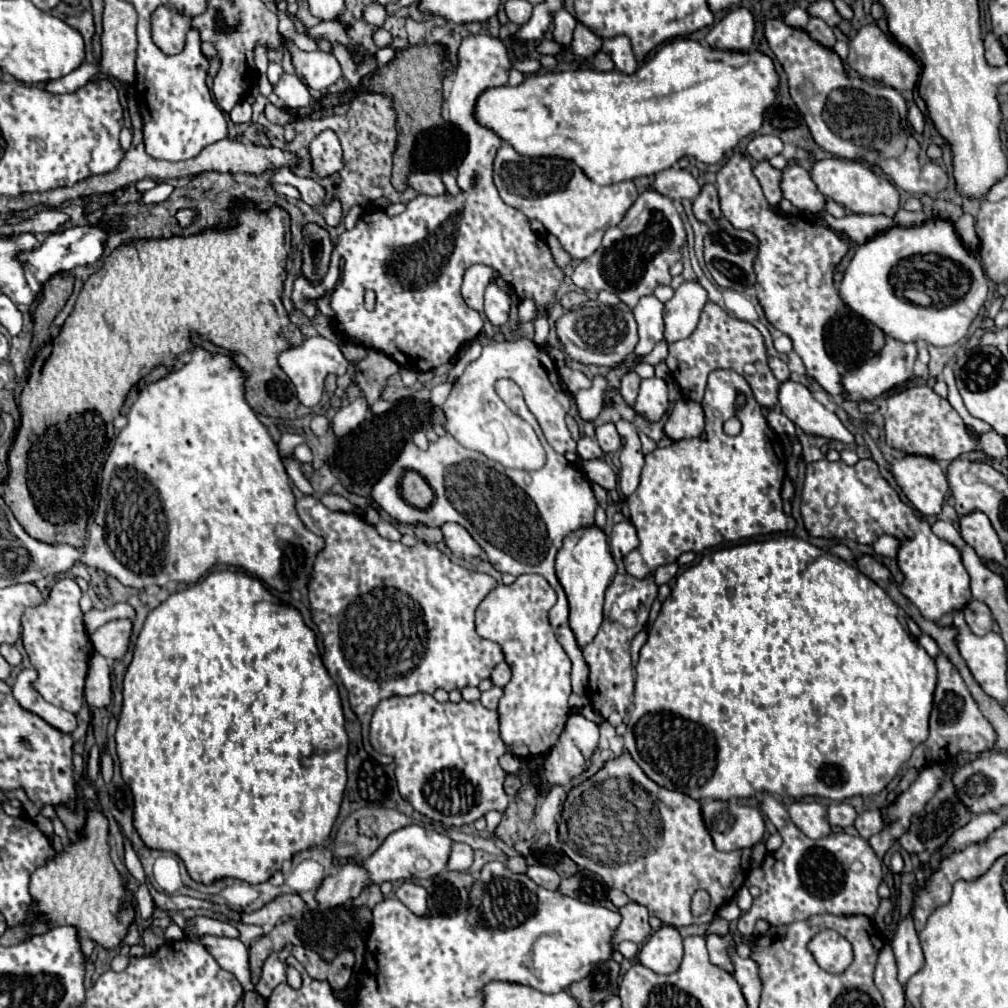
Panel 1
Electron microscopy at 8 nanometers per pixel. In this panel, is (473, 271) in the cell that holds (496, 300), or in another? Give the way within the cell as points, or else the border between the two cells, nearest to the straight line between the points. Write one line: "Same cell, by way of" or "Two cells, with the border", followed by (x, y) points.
Two cells, with the border (482, 313), (485, 289), (489, 286), (489, 283), (493, 281), (497, 282), (501, 290), (503, 290), (504, 292), (507, 291)

